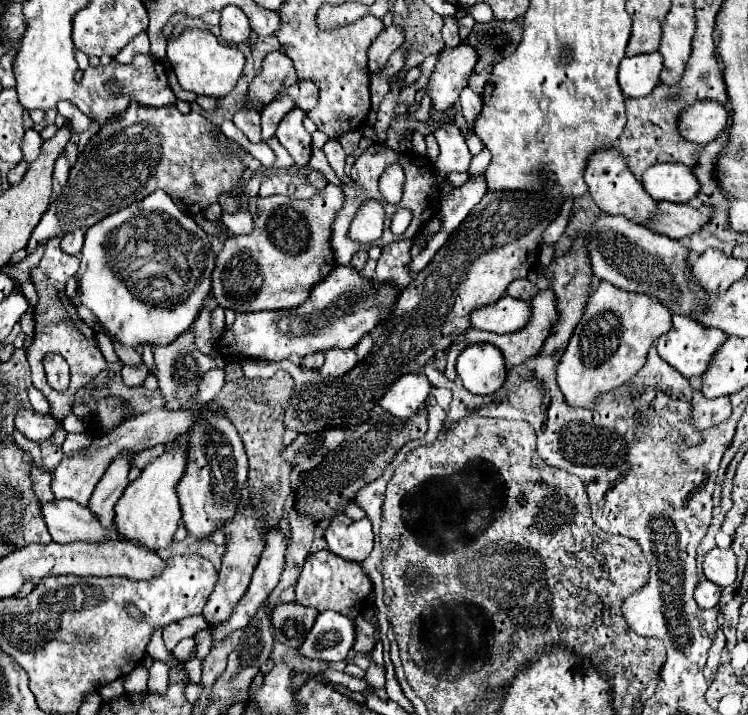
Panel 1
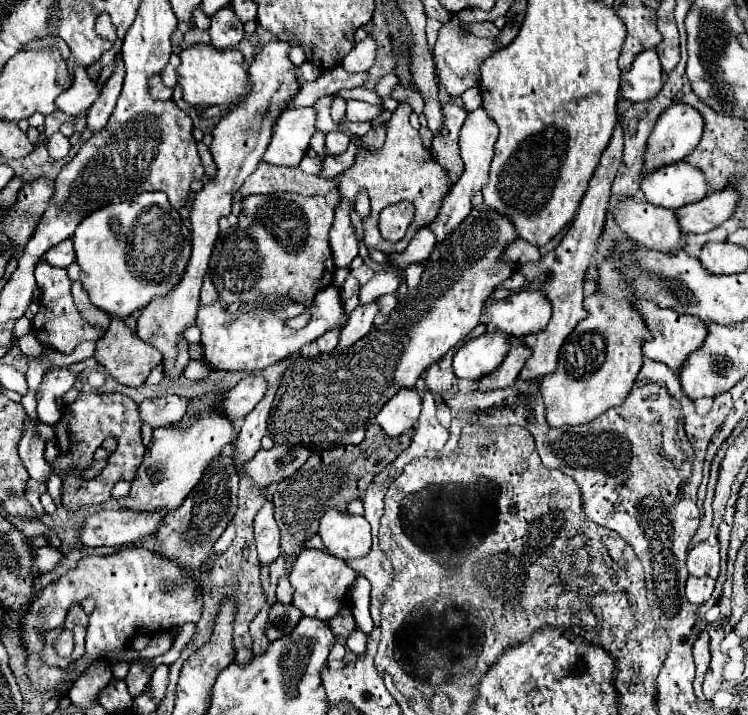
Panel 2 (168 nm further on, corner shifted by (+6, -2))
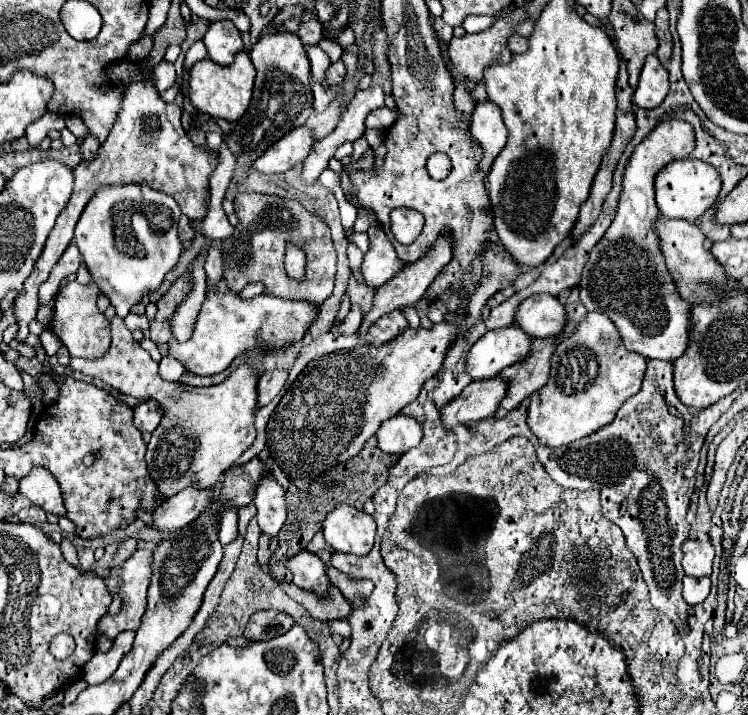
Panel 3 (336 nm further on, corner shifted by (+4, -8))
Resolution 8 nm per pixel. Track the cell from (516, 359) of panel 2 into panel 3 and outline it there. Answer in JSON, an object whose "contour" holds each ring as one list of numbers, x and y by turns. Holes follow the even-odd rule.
{"contour":[[501,376,471,382,453,402,441,410,443,426,451,428,455,424,469,424,493,416,505,392,507,380]]}

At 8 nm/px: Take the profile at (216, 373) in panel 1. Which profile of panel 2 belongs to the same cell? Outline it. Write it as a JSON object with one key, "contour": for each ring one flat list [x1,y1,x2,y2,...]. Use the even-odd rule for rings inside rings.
{"contour":[[161,396,161,398,143,400,139,404,139,418,151,428,169,426,185,416,187,404,189,400,181,396]]}

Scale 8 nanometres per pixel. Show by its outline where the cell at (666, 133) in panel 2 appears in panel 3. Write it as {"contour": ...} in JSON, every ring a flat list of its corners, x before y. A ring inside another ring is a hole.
{"contour":[[667,120,651,130,651,134,635,148,625,168,617,216,607,234,589,252,589,262,583,268,579,284,585,308,607,314,617,326,625,346,651,360,673,362,683,356,689,346,691,304,679,296,665,268,659,240,651,232,651,224,655,216,659,216,653,192,655,174,669,162,687,158,693,152,693,132,693,126,685,120]]}

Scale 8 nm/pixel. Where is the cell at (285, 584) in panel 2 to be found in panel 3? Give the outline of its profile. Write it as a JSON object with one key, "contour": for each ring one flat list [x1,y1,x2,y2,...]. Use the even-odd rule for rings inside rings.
{"contour":[[279,582,279,586,283,588,283,592,289,598,299,602,315,620,321,620,321,622,347,620,347,616,351,616,351,612,353,612,351,604,343,598,339,588,329,588,329,592,319,598,317,594,301,590,291,582]]}

